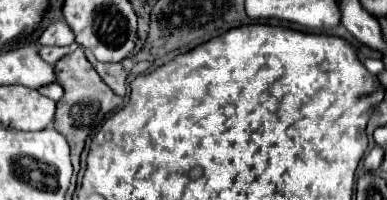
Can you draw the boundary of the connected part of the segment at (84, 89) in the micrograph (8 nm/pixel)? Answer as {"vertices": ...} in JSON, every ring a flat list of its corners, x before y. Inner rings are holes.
{"vertices":[[77,48,75,52,63,56,55,64,55,74,57,74,57,84,63,86,65,94,57,102,53,128,59,130,59,134,63,134,67,138,67,142,69,142,69,146,71,146,71,162,73,162,75,176,77,176,77,172,79,172,79,156,83,152,87,136,105,118,105,114,109,114,111,110,119,108,123,104,123,98,113,94,113,90,99,78,99,74,95,74,95,68,85,58,83,48]]}

